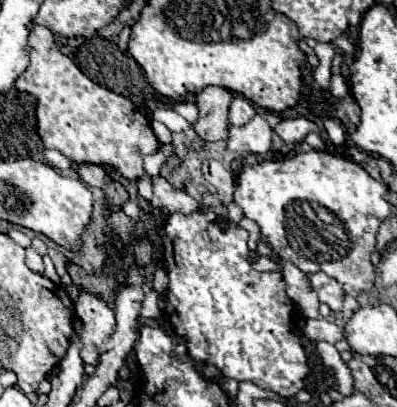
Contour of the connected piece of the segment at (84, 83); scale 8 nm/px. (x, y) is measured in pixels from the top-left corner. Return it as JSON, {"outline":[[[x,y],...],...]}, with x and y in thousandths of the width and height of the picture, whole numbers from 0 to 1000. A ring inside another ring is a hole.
{"outline":[[[81,64],[71,88],[71,172],[45,192],[40,221],[81,231],[91,241],[91,305],[96,305],[96,334],[111,354],[111,364],[131,364],[156,373],[166,388],[186,393],[191,403],[247,403],[247,408],[282,408],[292,423],[302,423],[322,442],[353,442],[363,423],[358,383],[388,378],[398,369],[398,339],[378,314],[373,290],[312,236],[287,231],[282,221],[232,201],[202,162],[176,147],[166,133],[151,128],[151,103],[141,108],[136,84],[116,74],[111,64]]]}

